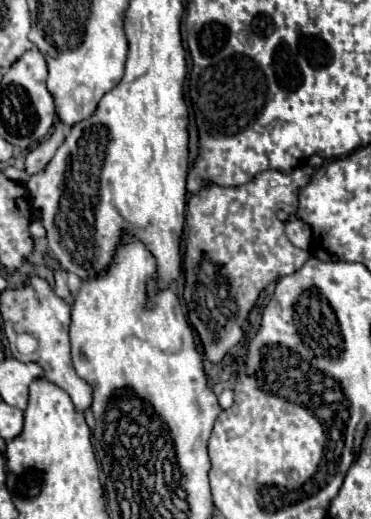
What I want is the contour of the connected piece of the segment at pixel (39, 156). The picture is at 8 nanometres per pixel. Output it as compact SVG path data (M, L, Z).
M58 122L54 134L50 136L50 140L36 146L36 150L30 150L30 154L26 156L26 172L28 174L38 174L48 166L48 162L50 162L52 154L56 152L56 148L64 142L64 128L66 126Z

